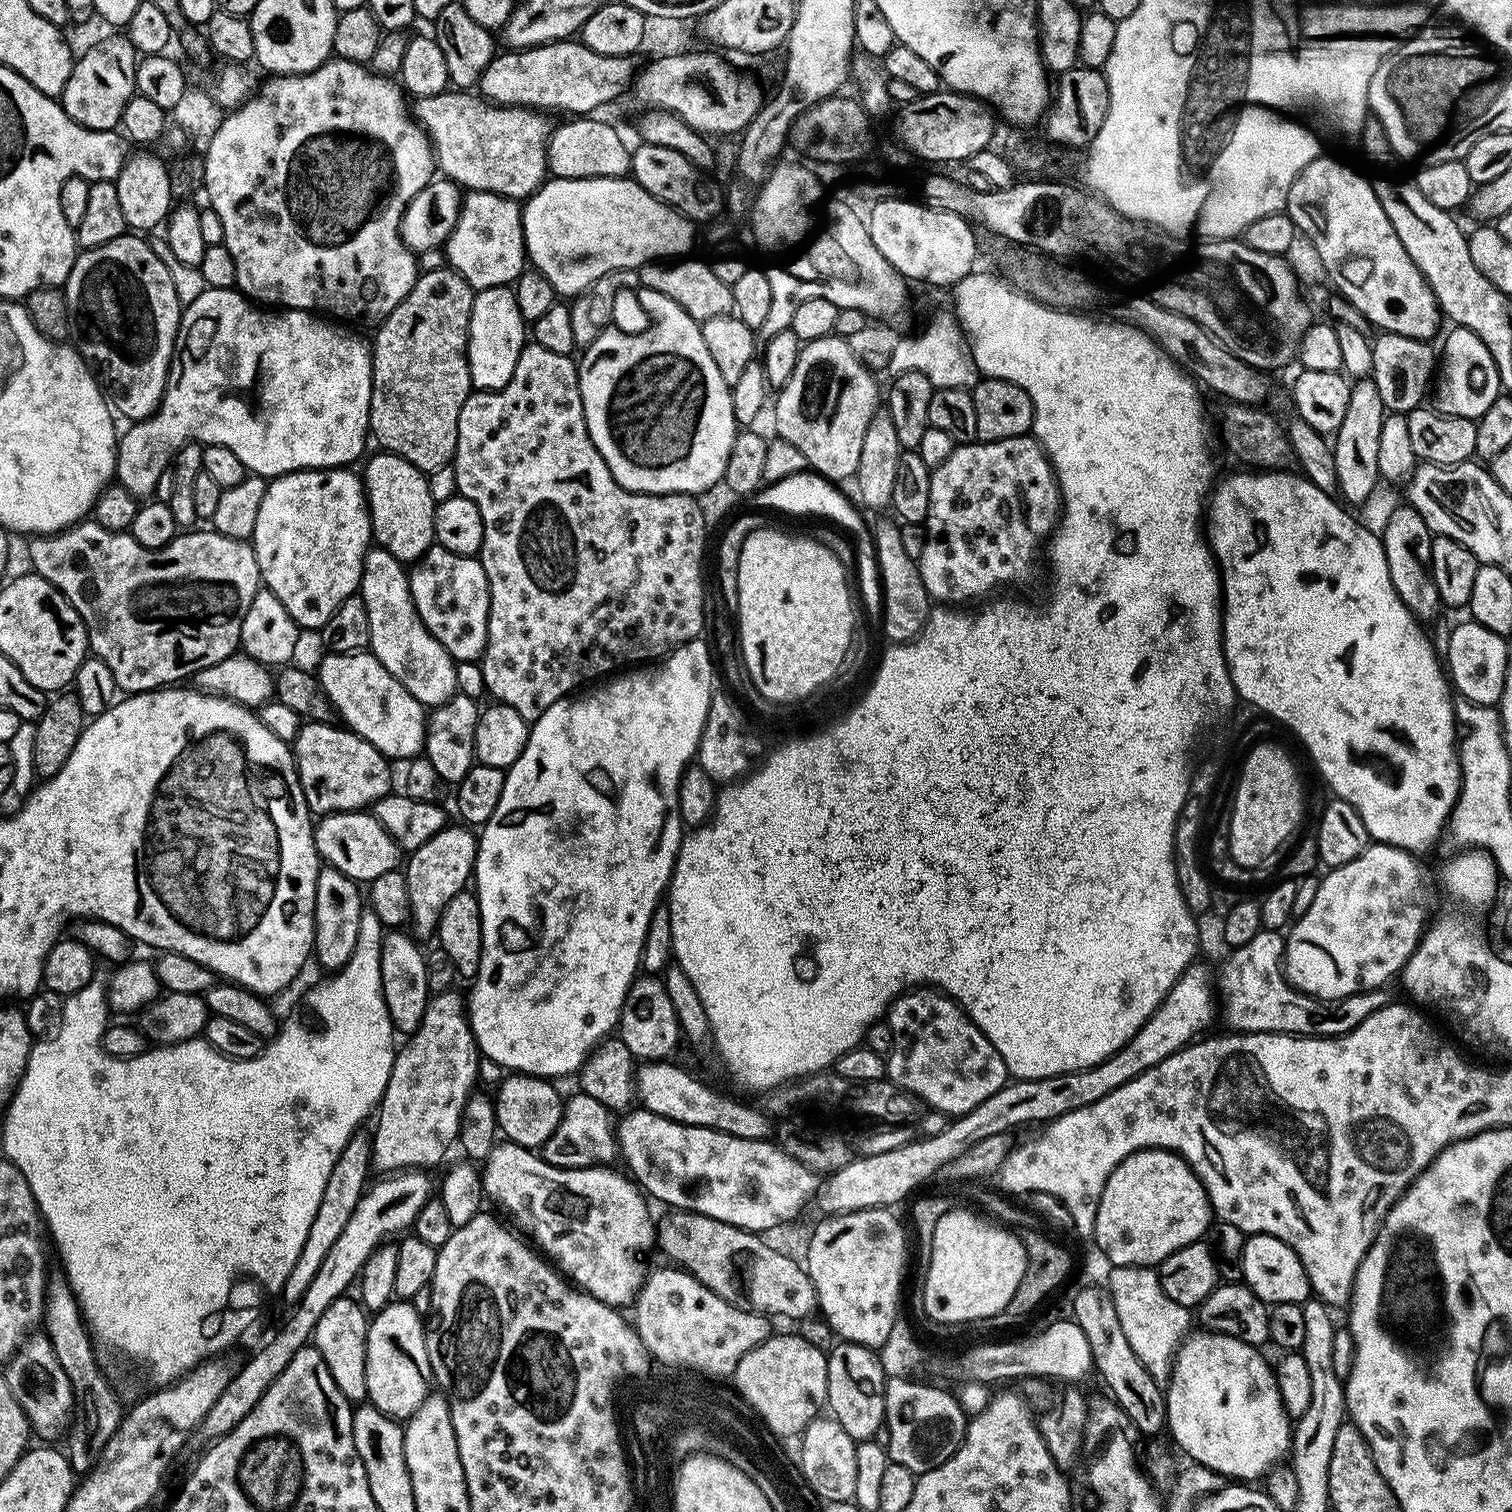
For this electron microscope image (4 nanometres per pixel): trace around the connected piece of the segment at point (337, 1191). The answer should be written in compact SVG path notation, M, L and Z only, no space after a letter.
M358 1130L352 1136L350 1142L342 1150L338 1161L335 1162L330 1177L327 1178L326 1188L323 1190L322 1202L319 1203L318 1213L315 1214L314 1221L310 1224L310 1231L306 1236L305 1245L299 1255L298 1262L290 1272L290 1276L284 1283L280 1293L281 1299L285 1299L294 1306L301 1300L302 1294L306 1292L310 1281L318 1272L318 1267L322 1264L326 1254L330 1252L331 1246L338 1240L338 1235L342 1234L343 1227L349 1222L351 1214L356 1209L368 1186L368 1172L372 1170L372 1145L371 1137Z

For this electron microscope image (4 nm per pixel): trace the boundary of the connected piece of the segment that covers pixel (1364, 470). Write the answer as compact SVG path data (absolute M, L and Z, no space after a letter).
M1371 378L1357 379L1350 390L1346 418L1342 418L1342 426L1334 433L1332 449L1336 463L1336 487L1339 495L1344 495L1343 499L1349 505L1362 506L1370 496L1370 492L1381 483L1382 477L1378 470L1378 438L1382 434L1385 415L1382 394L1378 394L1376 383Z

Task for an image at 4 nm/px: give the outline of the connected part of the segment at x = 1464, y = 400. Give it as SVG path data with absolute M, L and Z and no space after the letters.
M1459 326L1449 329L1448 337L1444 340L1445 360L1443 356L1438 368L1438 383L1434 388L1434 408L1445 416L1461 416L1467 420L1479 421L1480 416L1486 414L1486 410L1490 410L1492 403L1502 395L1500 372L1496 369L1490 350L1486 350L1486 342L1482 342L1478 334Z

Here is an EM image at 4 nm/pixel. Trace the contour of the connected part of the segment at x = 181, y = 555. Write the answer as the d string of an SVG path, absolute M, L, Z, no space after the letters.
M85 518L80 523L73 524L71 528L63 528L61 532L56 532L52 536L38 536L27 541L28 556L32 559L31 571L50 581L68 599L70 606L74 606L74 610L82 618L85 630L88 631L88 647L91 655L97 656L99 660L106 662L106 666L110 666L110 674L114 674L114 682L121 693L155 692L158 688L187 681L184 680L187 676L188 679L195 677L198 670L214 666L214 662L222 662L222 658L233 655L240 648L242 622L246 618L246 610L250 610L254 594L262 587L258 558L247 540L235 540L215 530L196 531L188 530L183 534L177 534L171 542L161 548L147 548L135 540L131 531L111 532L96 523L95 519Z

